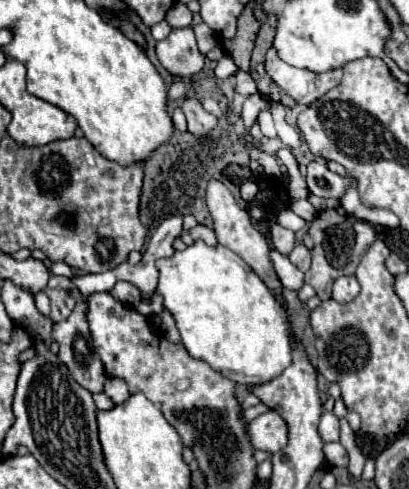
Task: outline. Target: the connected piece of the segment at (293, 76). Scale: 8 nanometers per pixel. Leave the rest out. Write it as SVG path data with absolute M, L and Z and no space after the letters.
M269 48L267 52L265 70L275 80L275 84L283 88L297 104L313 104L325 92L335 88L343 78L343 72L339 68L315 74L311 70L289 66L287 62L281 62L277 50L273 48Z

